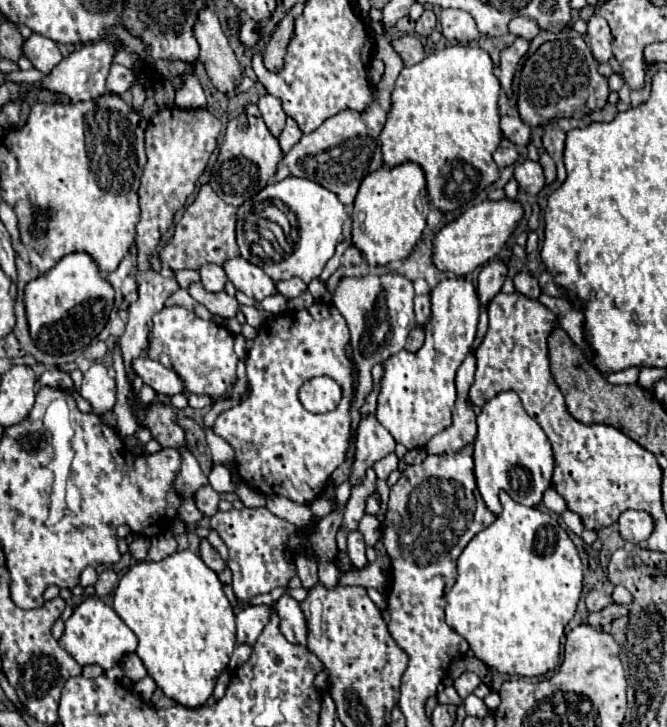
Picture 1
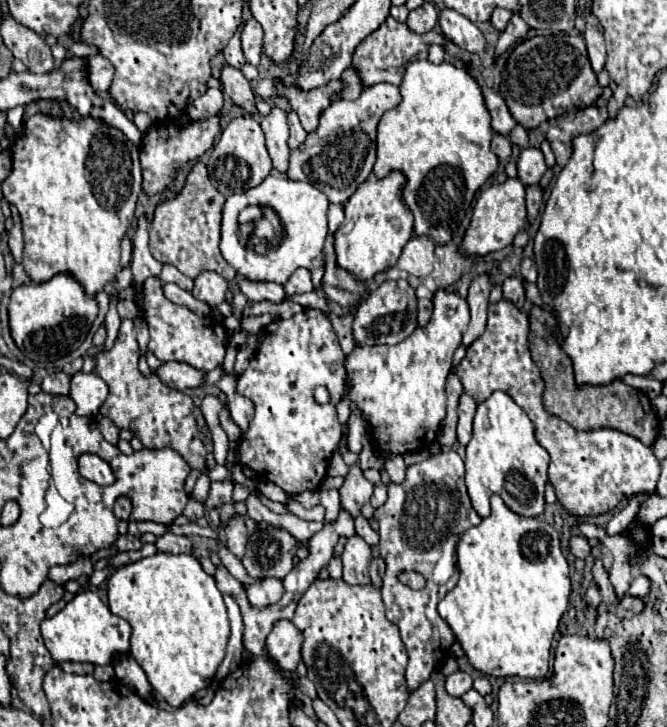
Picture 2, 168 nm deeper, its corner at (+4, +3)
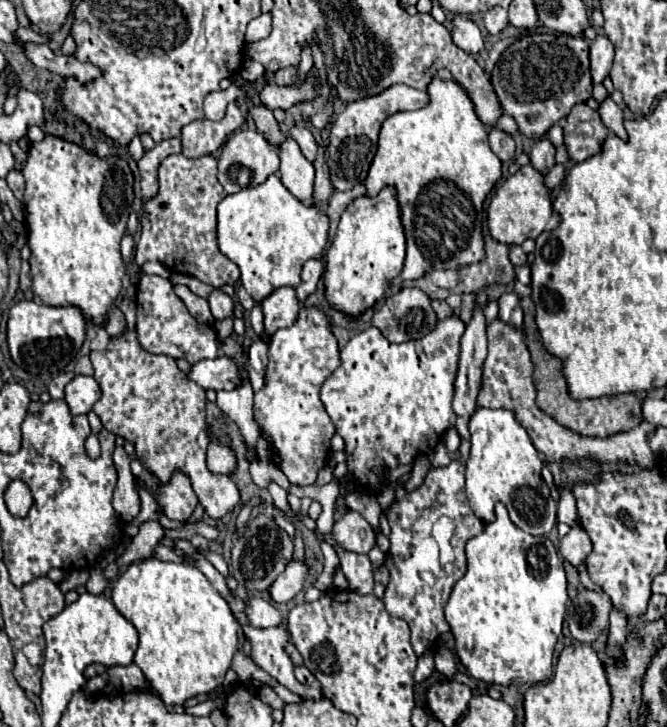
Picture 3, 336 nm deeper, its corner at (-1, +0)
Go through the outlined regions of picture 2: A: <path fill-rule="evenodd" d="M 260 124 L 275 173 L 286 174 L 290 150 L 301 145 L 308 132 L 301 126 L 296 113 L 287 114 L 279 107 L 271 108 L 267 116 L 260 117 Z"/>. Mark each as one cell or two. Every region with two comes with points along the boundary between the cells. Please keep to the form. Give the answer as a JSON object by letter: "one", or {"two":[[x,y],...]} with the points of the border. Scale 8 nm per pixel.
{"A":{"two":[[288,114],[286,116],[289,131],[287,145],[290,149]]}}

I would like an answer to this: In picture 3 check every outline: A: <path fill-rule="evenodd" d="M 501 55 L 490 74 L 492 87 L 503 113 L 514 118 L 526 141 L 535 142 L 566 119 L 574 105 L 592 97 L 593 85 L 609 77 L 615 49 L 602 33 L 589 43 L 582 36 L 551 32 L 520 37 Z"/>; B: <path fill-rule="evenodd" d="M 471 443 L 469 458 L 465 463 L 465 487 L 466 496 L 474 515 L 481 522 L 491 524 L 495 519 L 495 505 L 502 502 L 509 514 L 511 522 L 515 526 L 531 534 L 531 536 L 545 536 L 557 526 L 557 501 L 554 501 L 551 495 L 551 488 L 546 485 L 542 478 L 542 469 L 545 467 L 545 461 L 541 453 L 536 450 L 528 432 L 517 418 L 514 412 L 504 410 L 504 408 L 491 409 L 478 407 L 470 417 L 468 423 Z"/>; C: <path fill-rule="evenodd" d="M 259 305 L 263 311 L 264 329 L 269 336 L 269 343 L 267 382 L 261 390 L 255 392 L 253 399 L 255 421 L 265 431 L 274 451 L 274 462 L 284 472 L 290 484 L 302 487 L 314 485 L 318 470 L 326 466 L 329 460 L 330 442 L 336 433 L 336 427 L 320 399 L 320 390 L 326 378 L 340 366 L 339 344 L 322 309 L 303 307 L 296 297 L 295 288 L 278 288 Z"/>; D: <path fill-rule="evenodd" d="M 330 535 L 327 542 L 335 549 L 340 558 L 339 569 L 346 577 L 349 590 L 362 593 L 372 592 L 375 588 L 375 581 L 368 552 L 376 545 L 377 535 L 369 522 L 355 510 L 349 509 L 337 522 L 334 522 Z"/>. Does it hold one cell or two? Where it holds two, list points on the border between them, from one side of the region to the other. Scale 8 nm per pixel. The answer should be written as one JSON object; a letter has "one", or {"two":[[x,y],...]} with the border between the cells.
{"A":{"two":[[589,43],[589,71],[593,84]]},"B":"one","C":{"two":[[302,306],[297,313],[297,317],[289,326],[281,327],[269,337]]},"D":{"two":[[331,535],[330,538],[339,547],[347,551],[367,555]]}}

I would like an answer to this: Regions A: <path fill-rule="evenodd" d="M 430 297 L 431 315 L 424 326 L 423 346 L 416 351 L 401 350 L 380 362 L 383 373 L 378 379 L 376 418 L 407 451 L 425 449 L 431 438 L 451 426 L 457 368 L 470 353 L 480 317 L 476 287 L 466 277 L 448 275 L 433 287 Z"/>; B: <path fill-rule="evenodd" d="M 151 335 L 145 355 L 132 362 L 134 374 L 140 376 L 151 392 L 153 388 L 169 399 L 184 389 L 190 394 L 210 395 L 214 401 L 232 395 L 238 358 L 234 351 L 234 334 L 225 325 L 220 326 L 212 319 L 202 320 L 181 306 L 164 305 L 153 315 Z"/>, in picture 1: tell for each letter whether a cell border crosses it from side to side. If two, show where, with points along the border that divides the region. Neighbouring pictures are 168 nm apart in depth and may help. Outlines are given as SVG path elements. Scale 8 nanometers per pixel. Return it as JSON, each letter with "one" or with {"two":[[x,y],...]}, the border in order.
{"A":"one","B":{"two":[[144,355],[170,367],[183,382],[184,389]]}}

